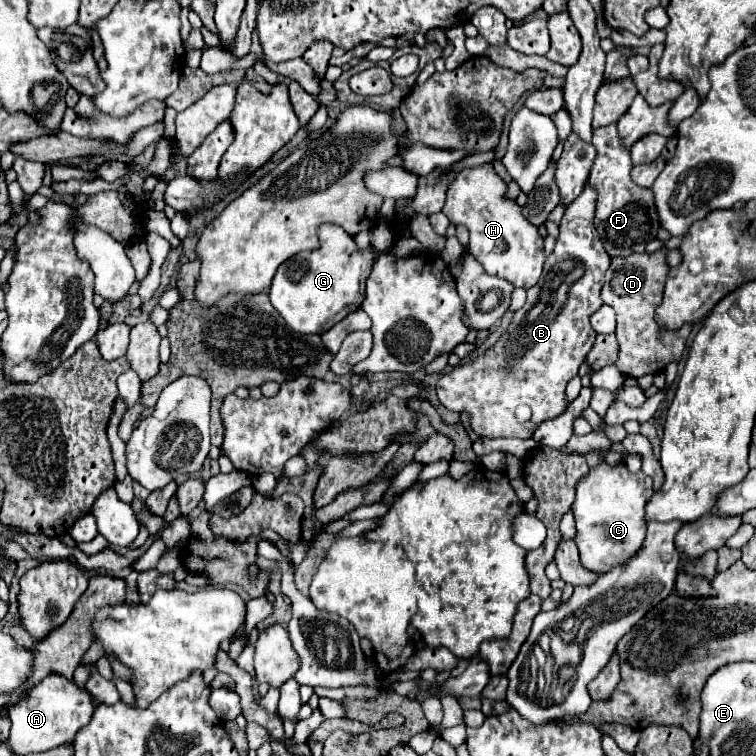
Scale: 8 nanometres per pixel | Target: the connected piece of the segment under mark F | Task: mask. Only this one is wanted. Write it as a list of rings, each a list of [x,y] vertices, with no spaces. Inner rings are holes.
[[[608,124],[604,128],[594,130],[592,144],[594,144],[598,156],[590,170],[588,180],[598,192],[594,222],[596,222],[600,240],[606,248],[606,252],[610,254],[610,258],[644,252],[646,244],[656,238],[656,232],[660,228],[656,208],[654,208],[654,194],[652,194],[652,190],[640,188],[632,182],[630,152],[622,146],[622,140],[618,138],[618,132],[616,132],[616,124]]]

